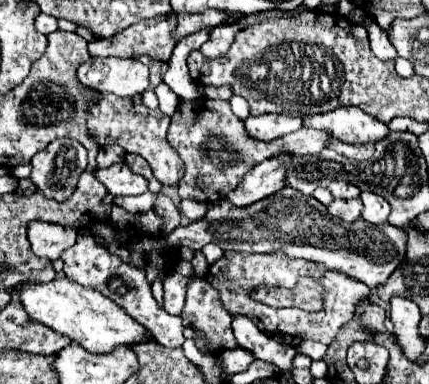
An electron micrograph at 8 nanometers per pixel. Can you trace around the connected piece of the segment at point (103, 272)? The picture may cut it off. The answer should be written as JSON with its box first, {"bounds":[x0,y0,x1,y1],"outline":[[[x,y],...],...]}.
{"bounds":[61,229,185,347],"outline":[[[87,229],[79,231],[75,245],[69,247],[61,255],[61,259],[65,263],[65,267],[63,267],[65,277],[69,277],[73,283],[79,283],[81,287],[91,287],[93,291],[101,291],[105,297],[113,299],[129,315],[133,315],[133,319],[137,319],[141,325],[145,325],[155,335],[157,343],[161,343],[165,347],[181,347],[183,345],[183,341],[185,341],[183,319],[165,313],[163,307],[155,301],[145,269],[141,269],[133,263],[125,263],[115,253],[105,251],[105,247],[99,247],[99,243],[93,239],[93,233]]]}

